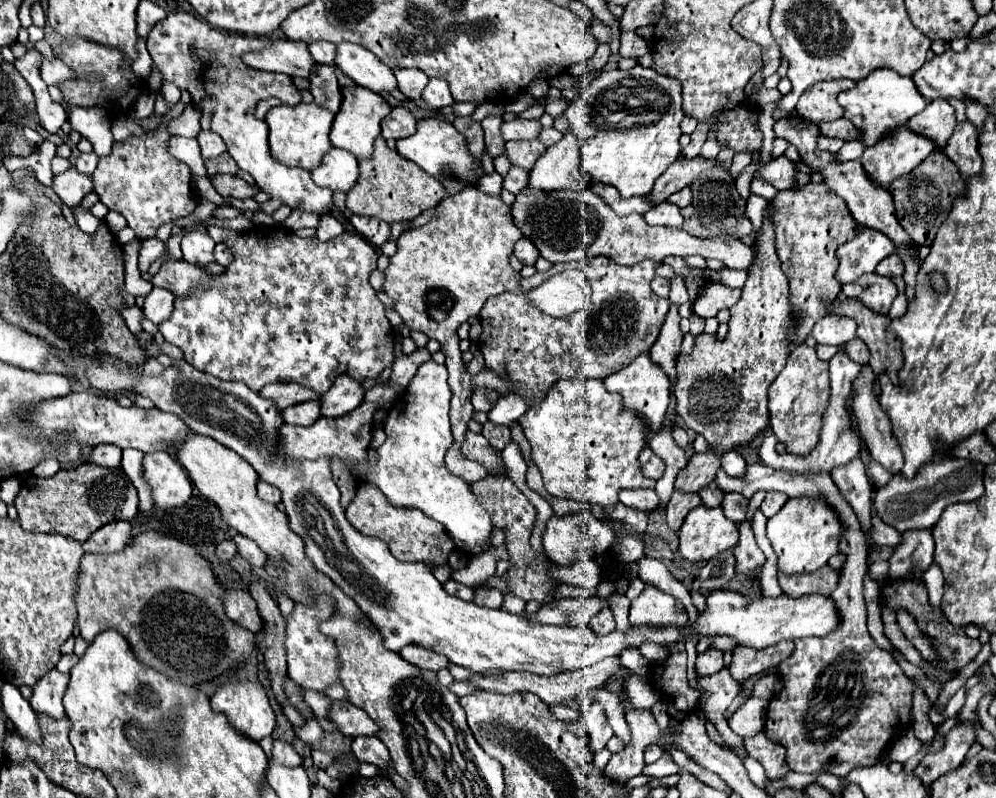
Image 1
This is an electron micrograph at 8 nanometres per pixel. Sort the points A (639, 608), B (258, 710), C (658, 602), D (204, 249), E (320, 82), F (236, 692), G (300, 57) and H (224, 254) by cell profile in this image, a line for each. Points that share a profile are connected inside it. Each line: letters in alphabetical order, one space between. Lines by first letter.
A C
B F
D
E
G
H

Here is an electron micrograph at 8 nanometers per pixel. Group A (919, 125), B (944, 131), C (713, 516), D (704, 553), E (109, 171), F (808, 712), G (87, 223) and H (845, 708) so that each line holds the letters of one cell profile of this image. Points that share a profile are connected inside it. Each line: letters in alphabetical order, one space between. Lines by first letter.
A B
C D
E
F H
G

